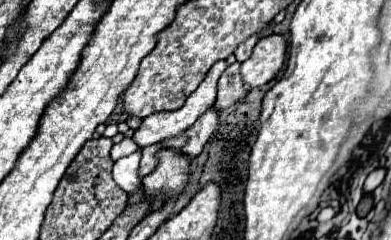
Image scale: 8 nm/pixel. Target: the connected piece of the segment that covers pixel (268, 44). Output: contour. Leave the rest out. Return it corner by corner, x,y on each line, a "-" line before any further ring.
266,35
262,37
252,55
242,63
240,75
248,87
262,87
282,69
286,59
286,41
282,35

